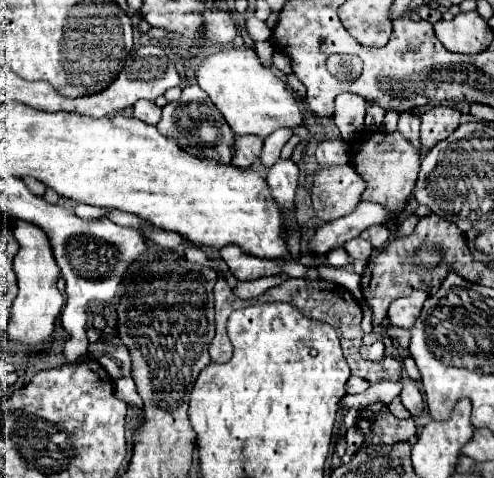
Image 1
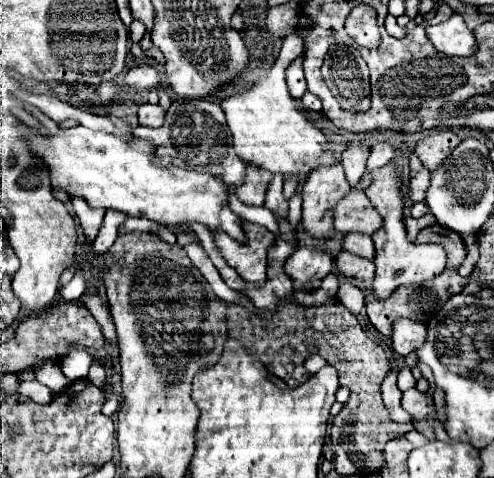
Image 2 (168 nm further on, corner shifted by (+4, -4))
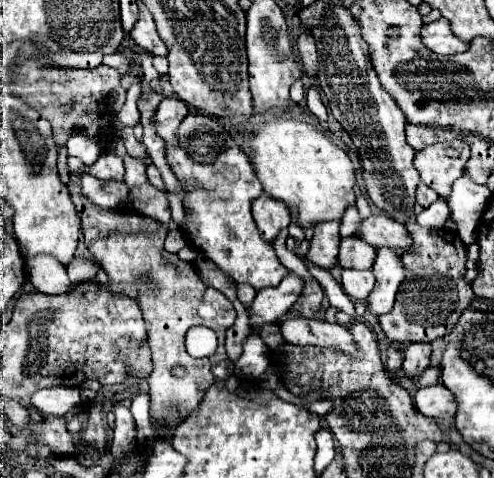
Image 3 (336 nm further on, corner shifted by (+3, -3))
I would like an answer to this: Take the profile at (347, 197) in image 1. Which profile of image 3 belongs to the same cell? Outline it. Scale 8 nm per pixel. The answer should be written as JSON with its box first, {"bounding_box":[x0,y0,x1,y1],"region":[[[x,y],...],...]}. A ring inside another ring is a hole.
{"bounding_box":[358,214,414,254],"region":[[[372,214],[370,218],[362,220],[362,226],[358,230],[362,240],[366,240],[374,248],[392,248],[398,254],[404,254],[414,244],[412,236],[408,234],[406,226],[400,222],[394,222],[392,218],[386,218],[382,214]]]}

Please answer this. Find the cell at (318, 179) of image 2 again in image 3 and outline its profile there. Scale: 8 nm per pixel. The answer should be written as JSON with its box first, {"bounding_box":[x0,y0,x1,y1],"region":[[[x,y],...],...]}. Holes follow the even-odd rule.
{"bounding_box":[308,222,340,270],"region":[[[322,222],[314,226],[314,236],[310,242],[308,260],[314,266],[320,266],[324,270],[332,270],[336,266],[338,246],[340,246],[340,222]]]}

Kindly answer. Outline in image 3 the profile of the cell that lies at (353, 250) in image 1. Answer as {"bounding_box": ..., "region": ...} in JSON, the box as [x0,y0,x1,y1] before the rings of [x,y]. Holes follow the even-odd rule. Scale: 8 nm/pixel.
{"bounding_box":[342,270,374,302],"region":[[[342,270],[342,288],[354,302],[364,302],[374,288],[374,274],[370,270]]]}

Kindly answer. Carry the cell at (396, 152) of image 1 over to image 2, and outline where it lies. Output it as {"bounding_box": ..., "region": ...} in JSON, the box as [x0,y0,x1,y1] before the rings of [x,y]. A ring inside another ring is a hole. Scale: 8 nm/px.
{"bounding_box":[365,159,447,297],"region":[[[391,159],[389,163],[385,163],[383,167],[371,171],[371,185],[365,189],[365,195],[369,197],[371,205],[377,209],[377,213],[383,217],[383,225],[381,229],[377,229],[371,237],[375,241],[375,279],[373,279],[373,291],[377,297],[387,297],[389,293],[393,293],[397,287],[401,285],[423,285],[425,281],[435,279],[437,275],[443,273],[445,263],[447,263],[447,255],[445,249],[441,245],[417,245],[411,243],[405,235],[405,227],[403,227],[403,179],[401,179],[401,169],[395,163],[395,159]]]}

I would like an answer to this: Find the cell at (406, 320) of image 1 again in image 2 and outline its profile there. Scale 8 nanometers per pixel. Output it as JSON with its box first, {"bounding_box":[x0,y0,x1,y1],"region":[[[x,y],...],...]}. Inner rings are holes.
{"bounding_box":[391,317,425,357],"region":[[[409,317],[395,319],[391,329],[391,341],[393,341],[395,353],[405,357],[407,353],[421,347],[421,343],[425,341],[425,323]]]}

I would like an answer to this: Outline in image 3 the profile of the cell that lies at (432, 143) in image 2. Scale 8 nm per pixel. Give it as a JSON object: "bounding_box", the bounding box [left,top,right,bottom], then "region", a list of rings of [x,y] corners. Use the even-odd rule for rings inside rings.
{"bounding_box":[414,140,470,198],"region":[[[454,140],[450,144],[440,142],[416,152],[414,166],[428,188],[438,192],[440,198],[448,198],[454,180],[464,174],[468,158],[470,146],[464,140]]]}

